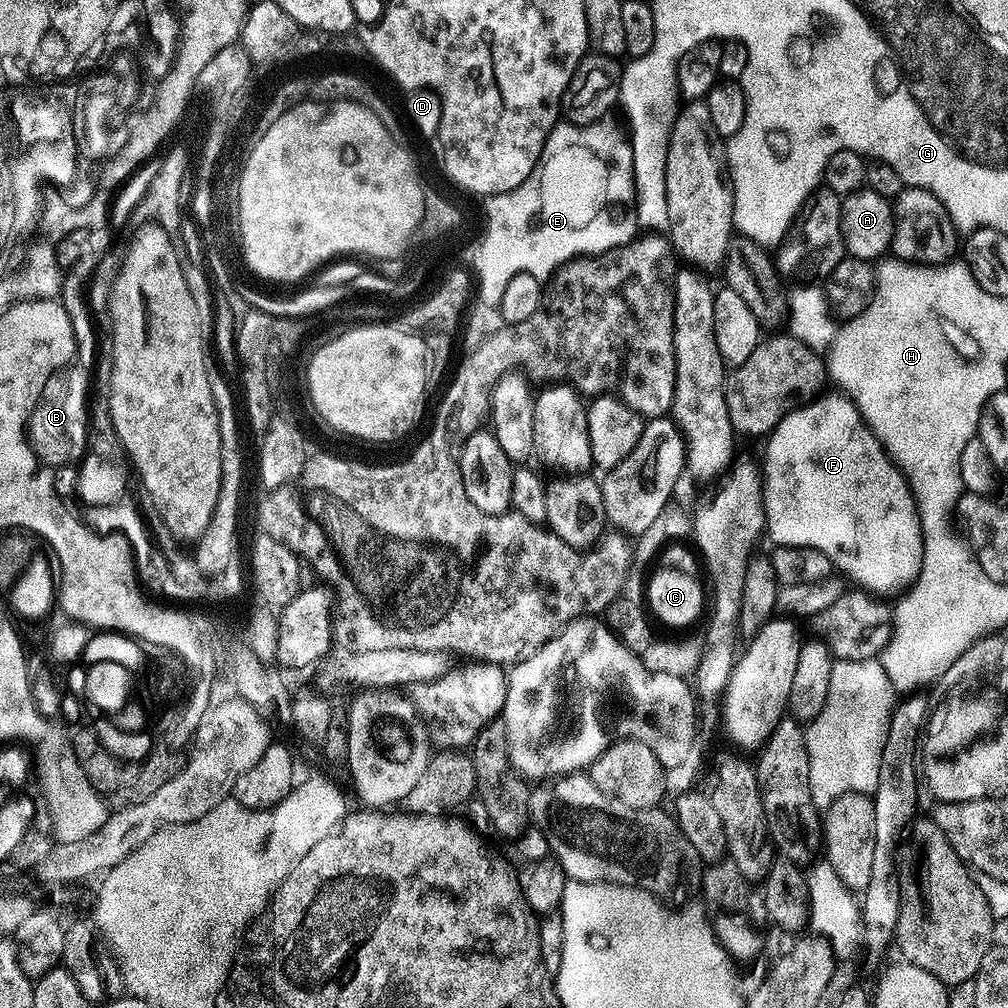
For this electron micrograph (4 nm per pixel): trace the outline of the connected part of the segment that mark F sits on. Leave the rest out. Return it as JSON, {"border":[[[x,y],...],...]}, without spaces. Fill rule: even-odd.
{"border":[[[843,394],[836,396],[821,395],[810,404],[803,404],[800,408],[795,408],[790,414],[778,422],[778,426],[767,437],[768,445],[764,448],[764,464],[762,463],[762,483],[764,485],[764,519],[766,521],[766,532],[772,535],[772,544],[779,546],[806,546],[807,548],[817,548],[830,558],[833,569],[841,577],[853,580],[853,585],[859,586],[865,593],[880,594],[876,592],[896,592],[899,588],[907,589],[915,585],[920,579],[922,570],[922,558],[924,557],[924,539],[920,529],[920,515],[916,513],[916,499],[912,496],[910,486],[906,478],[900,473],[895,462],[885,452],[884,447],[877,440],[876,435],[868,429],[868,423],[860,417],[860,411],[854,406],[854,402]]]}

